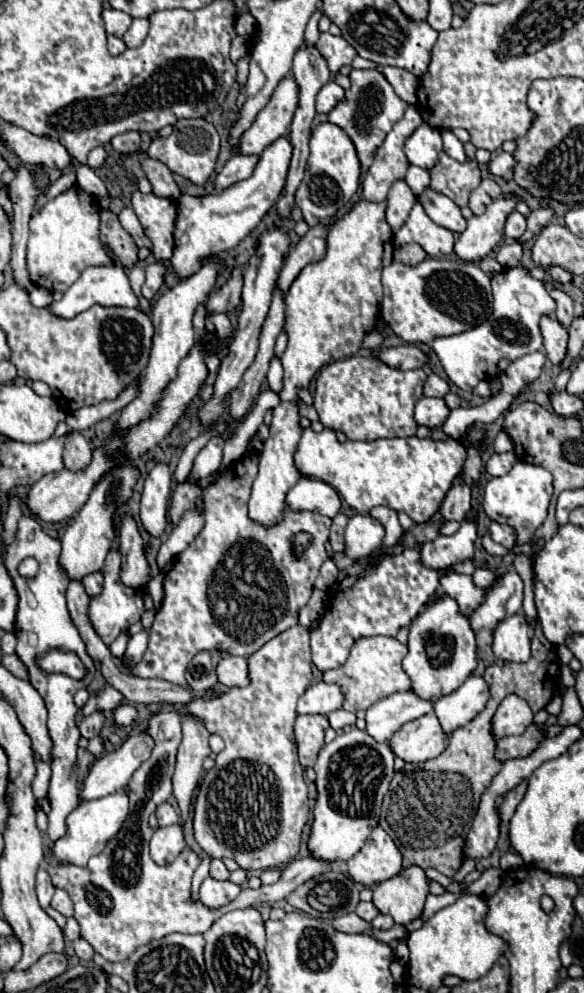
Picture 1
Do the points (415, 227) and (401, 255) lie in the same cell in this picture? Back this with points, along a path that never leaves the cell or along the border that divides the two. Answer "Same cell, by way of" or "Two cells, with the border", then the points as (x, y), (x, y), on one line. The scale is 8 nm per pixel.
Two cells, with the border (395, 250), (398, 250), (399, 248), (411, 243), (418, 243), (427, 252), (428, 258)

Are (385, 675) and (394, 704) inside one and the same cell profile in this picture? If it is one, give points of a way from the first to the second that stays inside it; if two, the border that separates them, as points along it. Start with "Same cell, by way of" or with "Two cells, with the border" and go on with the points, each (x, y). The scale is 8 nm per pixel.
Two cells, with the border (364, 714), (366, 710), (369, 709), (369, 707), (372, 707), (376, 702), (379, 702), (379, 699), (387, 698), (389, 695), (398, 692), (412, 690)

